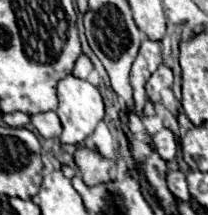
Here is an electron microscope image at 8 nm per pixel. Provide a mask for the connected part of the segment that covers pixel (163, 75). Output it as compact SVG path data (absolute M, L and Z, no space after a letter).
M160 65L154 73L152 73L152 77L148 79L148 83L146 83L146 95L148 95L148 99L152 101L152 103L160 103L160 93L162 93L162 89L168 89L168 87L172 87L172 71L166 67L166 65Z

